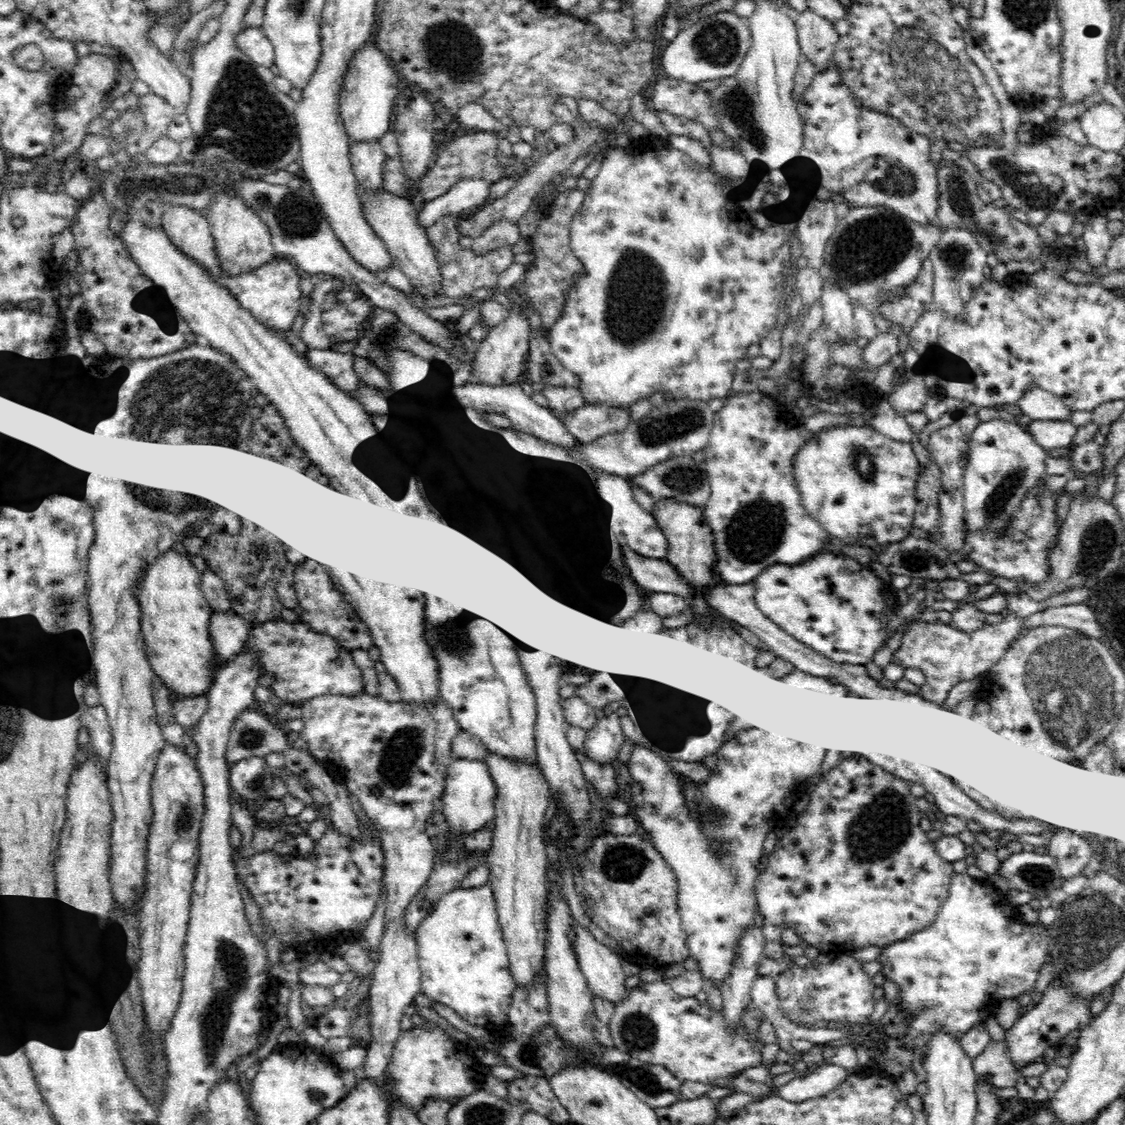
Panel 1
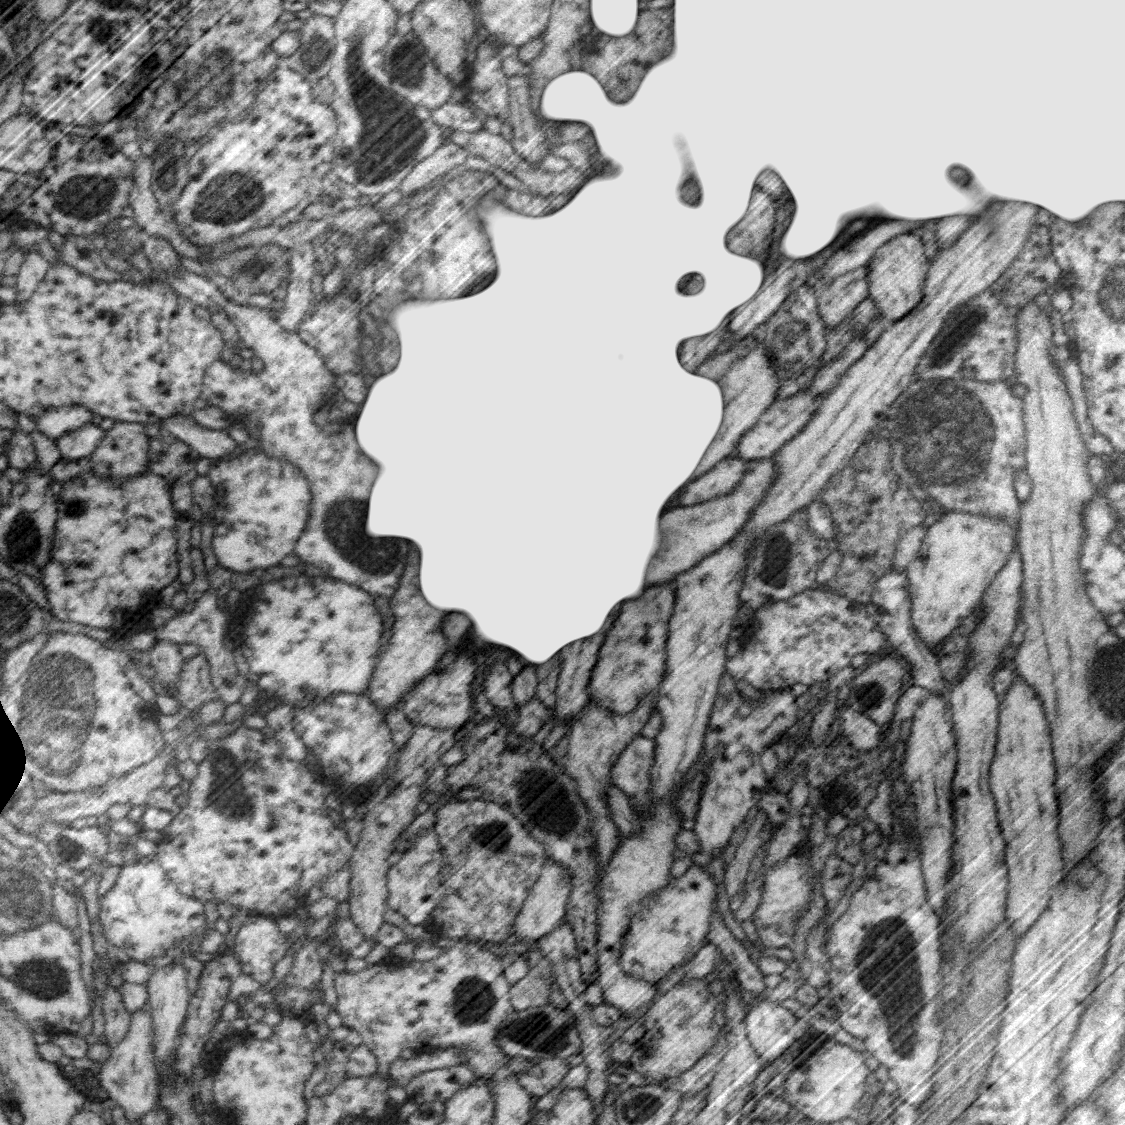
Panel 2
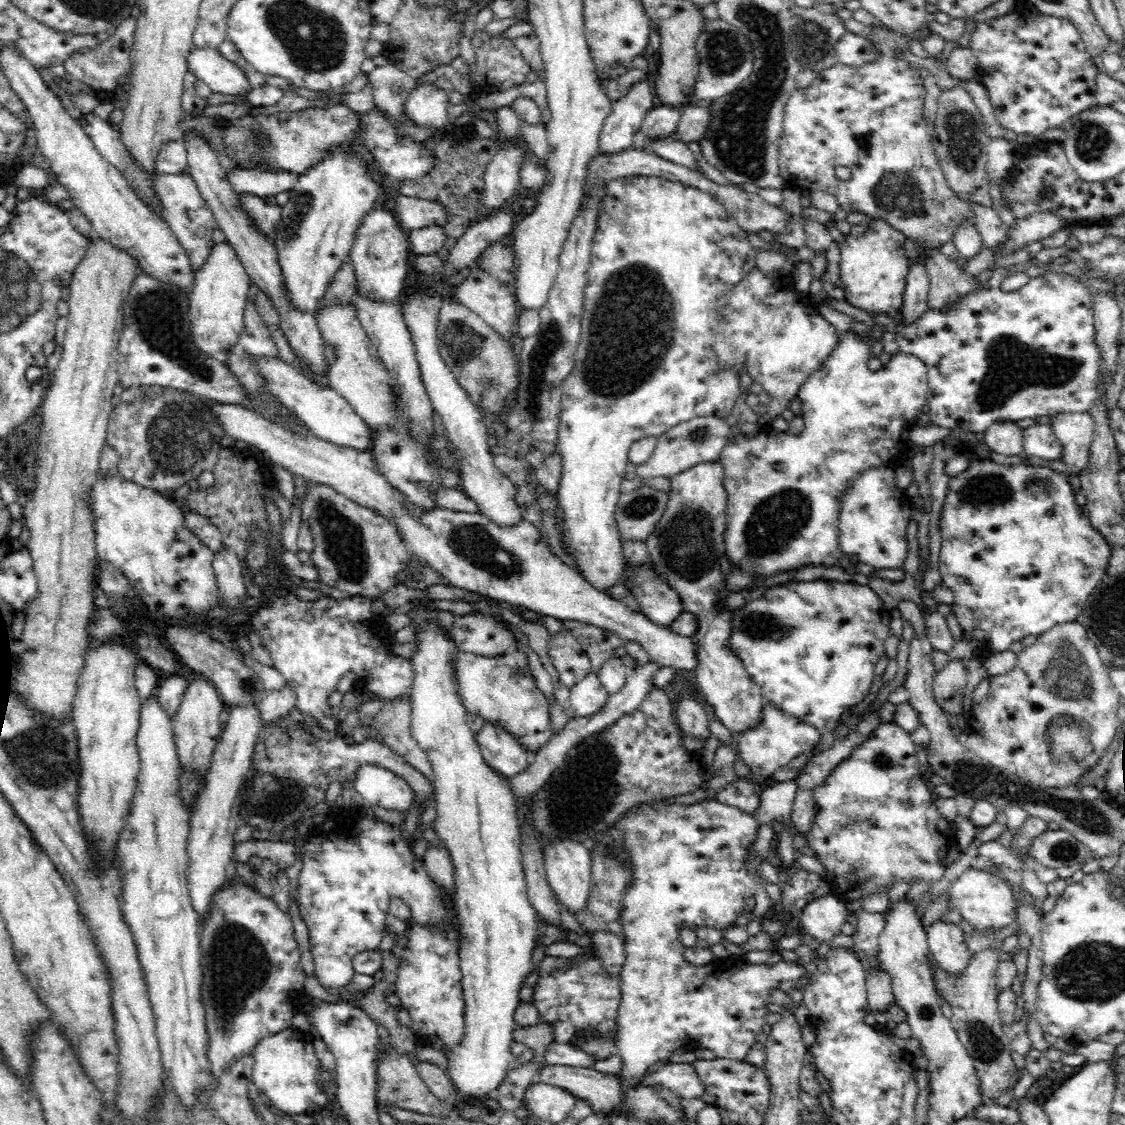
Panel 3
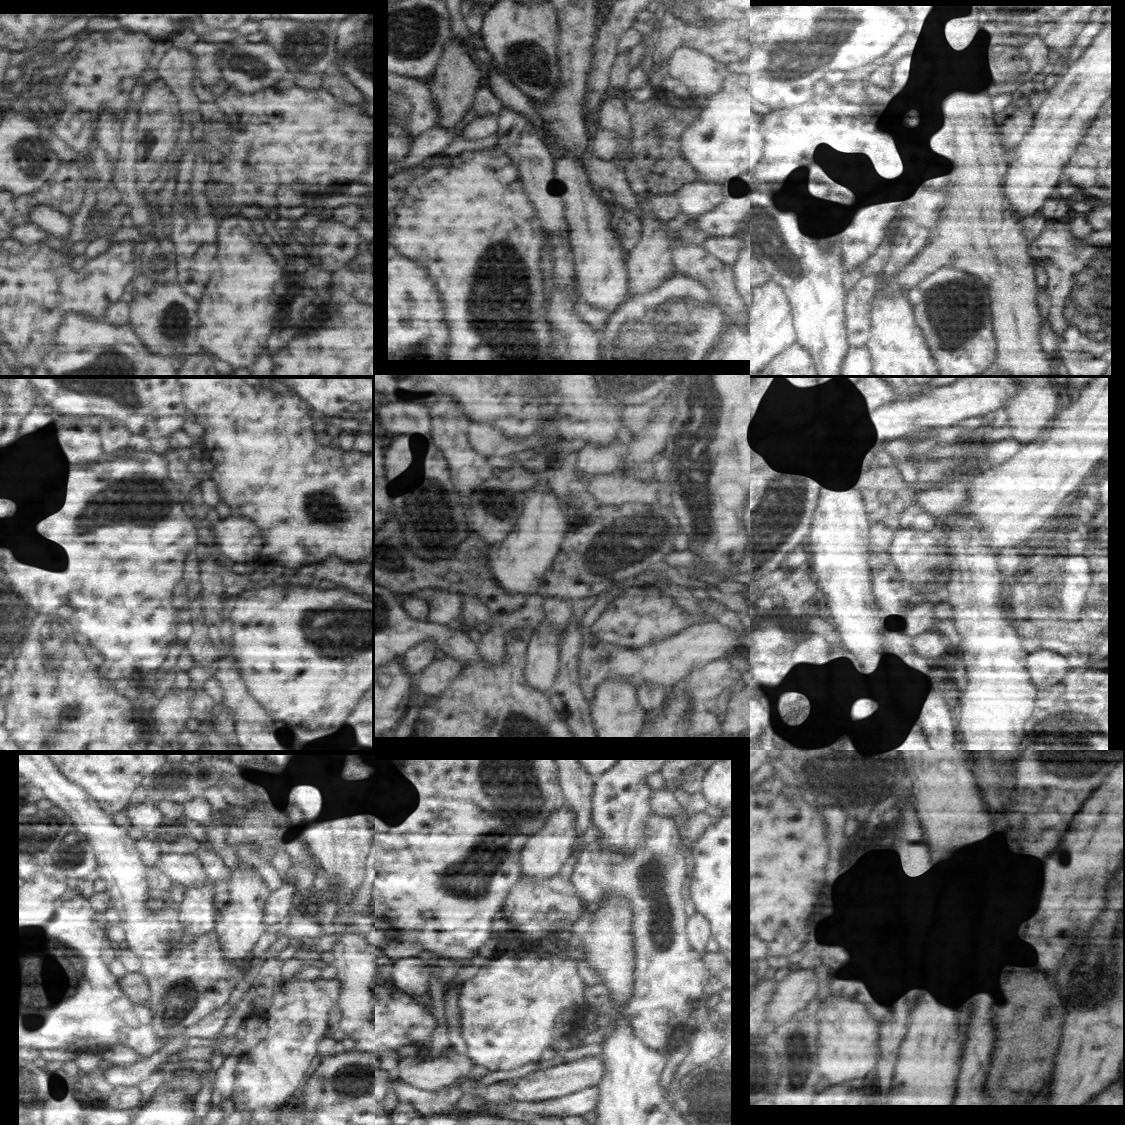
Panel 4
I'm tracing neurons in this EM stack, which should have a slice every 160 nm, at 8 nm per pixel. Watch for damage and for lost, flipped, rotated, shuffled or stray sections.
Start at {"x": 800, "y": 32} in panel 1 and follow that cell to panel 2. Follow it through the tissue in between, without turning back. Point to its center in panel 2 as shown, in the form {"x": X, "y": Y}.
{"x": 312, "y": 61}

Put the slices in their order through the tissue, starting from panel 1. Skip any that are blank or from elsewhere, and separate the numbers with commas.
1, 2, 3, 4

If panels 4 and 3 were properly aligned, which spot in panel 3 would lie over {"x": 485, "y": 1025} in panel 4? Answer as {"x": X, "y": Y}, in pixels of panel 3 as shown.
{"x": 619, "y": 1016}

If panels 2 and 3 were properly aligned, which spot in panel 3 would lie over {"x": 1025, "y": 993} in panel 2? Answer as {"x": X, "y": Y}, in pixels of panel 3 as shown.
{"x": 99, "y": 993}

